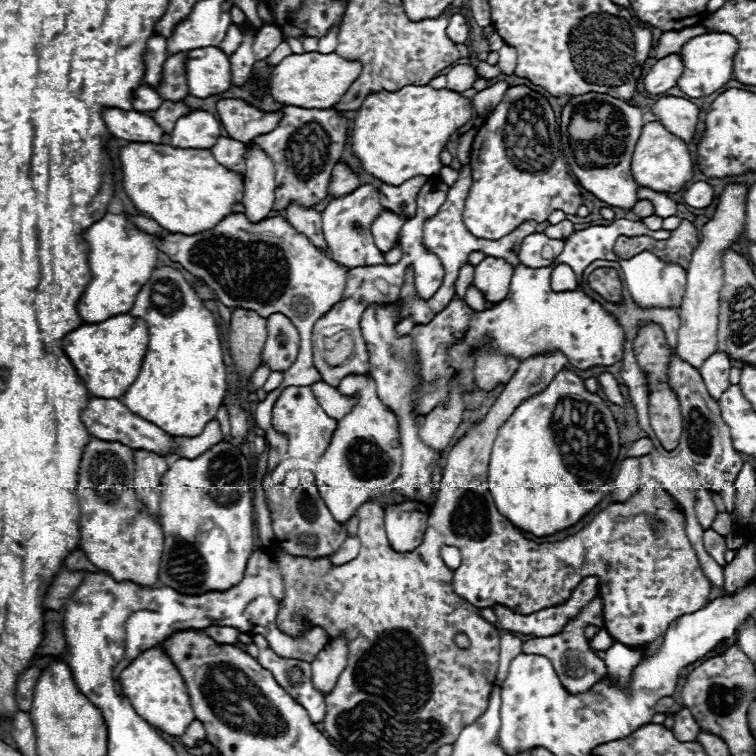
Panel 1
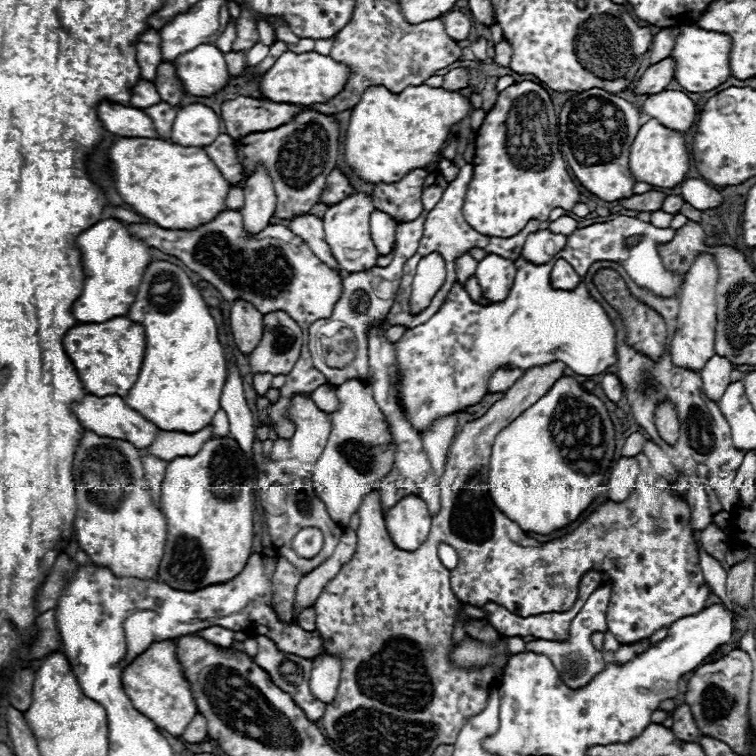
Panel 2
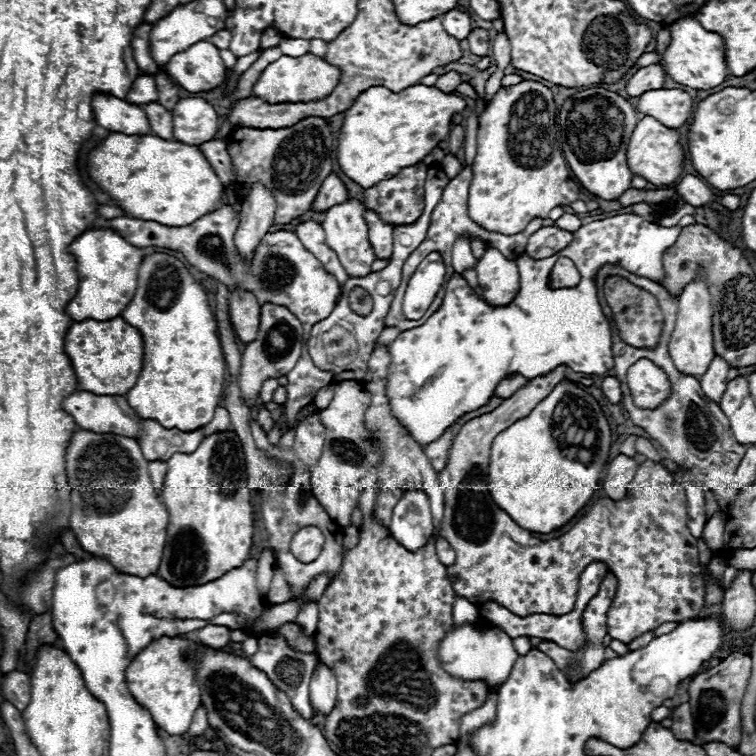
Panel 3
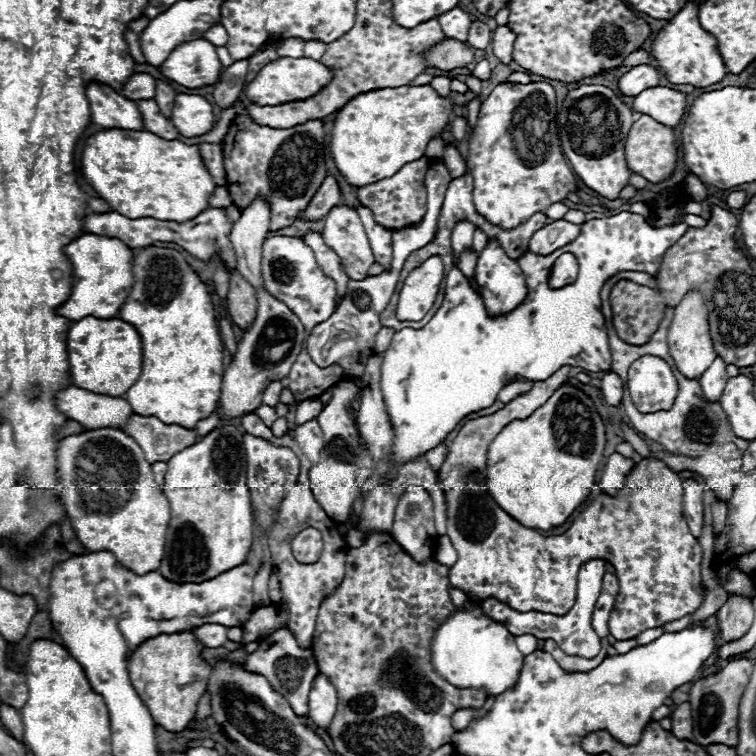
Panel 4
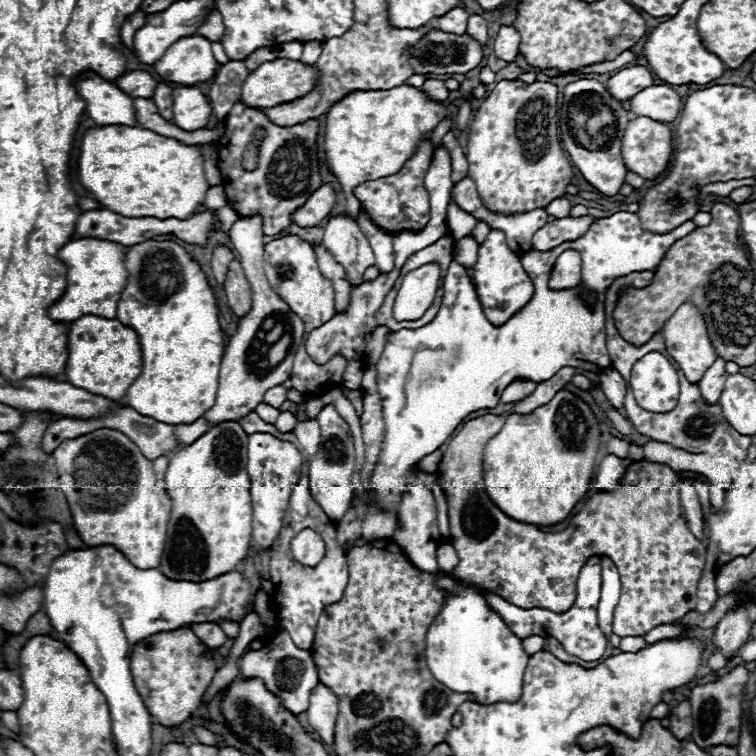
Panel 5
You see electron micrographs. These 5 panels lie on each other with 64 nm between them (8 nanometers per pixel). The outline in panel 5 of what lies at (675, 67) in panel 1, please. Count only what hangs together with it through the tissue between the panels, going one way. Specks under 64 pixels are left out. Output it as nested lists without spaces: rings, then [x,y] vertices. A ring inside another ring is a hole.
[[[630,66],[614,74],[606,82],[606,88],[616,100],[628,100],[650,84],[654,84],[654,74],[646,66]]]

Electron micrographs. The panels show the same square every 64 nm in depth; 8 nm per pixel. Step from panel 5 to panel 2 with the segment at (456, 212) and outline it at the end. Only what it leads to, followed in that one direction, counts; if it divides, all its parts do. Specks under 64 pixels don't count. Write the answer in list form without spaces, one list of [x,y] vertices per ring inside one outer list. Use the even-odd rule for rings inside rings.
[[[470,254],[458,258],[458,262],[456,262],[456,274],[458,274],[458,282],[460,284],[464,284],[474,274],[474,270],[476,270],[476,260]]]

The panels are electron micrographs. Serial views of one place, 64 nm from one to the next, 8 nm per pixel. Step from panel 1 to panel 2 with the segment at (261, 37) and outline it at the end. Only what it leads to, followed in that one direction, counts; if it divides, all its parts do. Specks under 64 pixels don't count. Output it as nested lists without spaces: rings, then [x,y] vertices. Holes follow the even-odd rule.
[[[262,42],[254,44],[254,46],[248,50],[248,66],[256,66],[258,62],[262,62],[262,60],[268,56],[268,50],[270,50],[270,46],[264,46]]]

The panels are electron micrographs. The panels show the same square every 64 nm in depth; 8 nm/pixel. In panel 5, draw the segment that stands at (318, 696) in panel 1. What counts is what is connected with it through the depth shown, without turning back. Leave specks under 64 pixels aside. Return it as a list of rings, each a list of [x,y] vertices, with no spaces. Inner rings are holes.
[[[286,630],[274,634],[268,640],[268,646],[246,652],[240,662],[240,674],[246,678],[262,678],[264,684],[268,686],[268,690],[274,692],[278,698],[282,698],[284,706],[292,714],[300,714],[300,712],[308,710],[310,692],[314,690],[314,684],[318,684],[318,672],[316,672],[312,654],[308,650],[300,650],[292,642],[292,638]]]

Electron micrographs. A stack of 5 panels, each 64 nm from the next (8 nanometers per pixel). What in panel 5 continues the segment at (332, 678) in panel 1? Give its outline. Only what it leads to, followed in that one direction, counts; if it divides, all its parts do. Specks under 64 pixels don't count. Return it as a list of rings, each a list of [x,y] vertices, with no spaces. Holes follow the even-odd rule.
[[[318,682],[314,692],[310,694],[310,706],[308,706],[306,714],[308,714],[310,726],[320,734],[322,742],[332,744],[334,724],[336,724],[336,716],[338,716],[338,698],[322,682]]]

